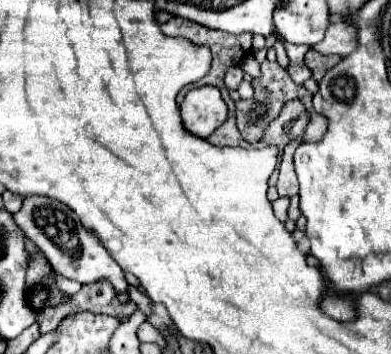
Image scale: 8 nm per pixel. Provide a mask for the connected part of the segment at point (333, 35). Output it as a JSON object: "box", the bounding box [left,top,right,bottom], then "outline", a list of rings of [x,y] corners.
{"box":[312,16,358,56],"outline":[[[334,16],[330,18],[330,26],[326,30],[324,40],[312,46],[312,50],[320,54],[338,54],[338,56],[352,54],[356,48],[358,48],[358,30],[354,30],[350,22]]]}

